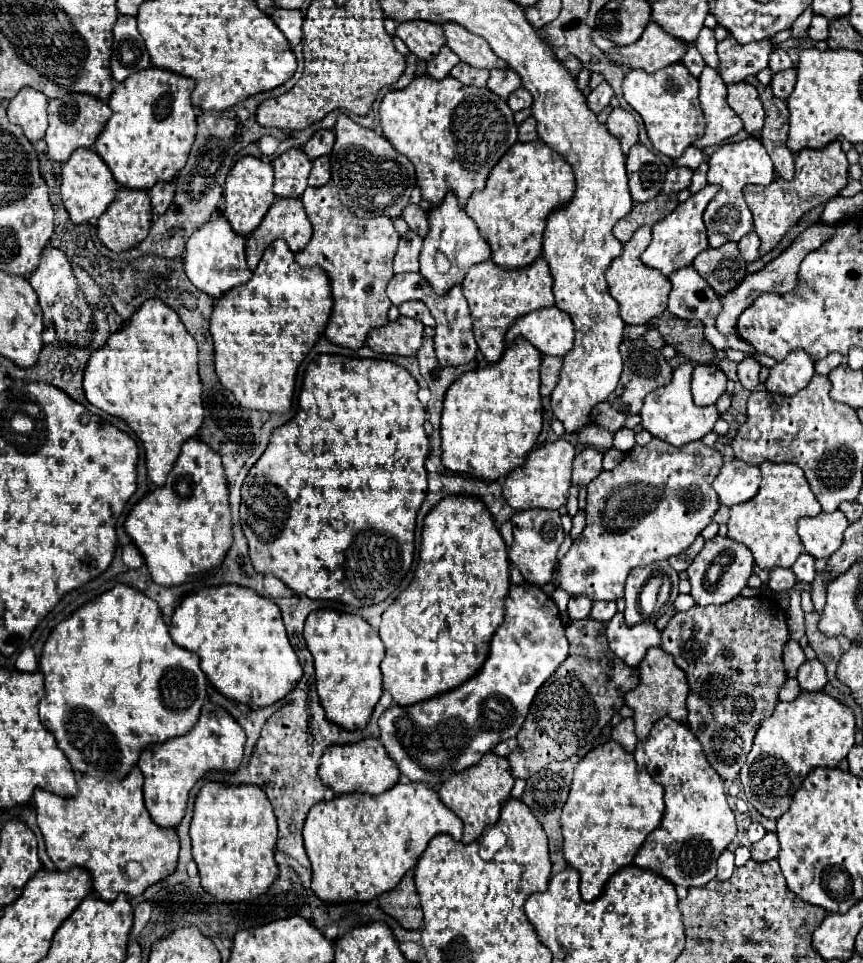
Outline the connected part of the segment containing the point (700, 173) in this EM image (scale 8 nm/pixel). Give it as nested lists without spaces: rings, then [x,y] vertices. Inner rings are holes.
[[[703,162],[703,164],[695,170],[695,174],[693,174],[693,182],[691,182],[689,190],[695,194],[695,192],[699,192],[699,190],[705,188],[705,186],[707,186],[707,162]]]

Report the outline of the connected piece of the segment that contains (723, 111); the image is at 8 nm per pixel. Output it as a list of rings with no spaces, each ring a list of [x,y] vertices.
[[[705,66],[703,74],[699,76],[699,84],[701,84],[699,100],[701,100],[701,108],[705,114],[707,130],[695,142],[695,146],[697,148],[717,146],[725,142],[727,138],[735,136],[743,128],[743,122],[737,118],[733,108],[727,104],[727,86],[719,78],[719,72],[715,68]]]

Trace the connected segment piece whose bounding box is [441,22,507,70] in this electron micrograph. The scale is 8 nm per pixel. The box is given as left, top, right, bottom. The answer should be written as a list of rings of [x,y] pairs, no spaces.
[[[445,22],[441,24],[443,34],[445,34],[445,44],[467,64],[475,68],[507,68],[507,64],[493,54],[489,42],[485,38],[475,36],[473,32],[465,30],[463,26],[457,26],[455,22]]]

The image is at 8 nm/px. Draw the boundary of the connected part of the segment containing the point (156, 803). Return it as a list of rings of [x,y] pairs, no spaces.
[[[207,702],[201,708],[197,724],[187,734],[169,738],[161,744],[147,746],[139,756],[139,768],[145,776],[143,794],[151,818],[159,826],[175,828],[185,816],[187,796],[193,784],[209,770],[219,770],[219,768],[229,772],[237,770],[243,758],[243,746],[245,746],[243,728],[225,708],[211,702]]]

